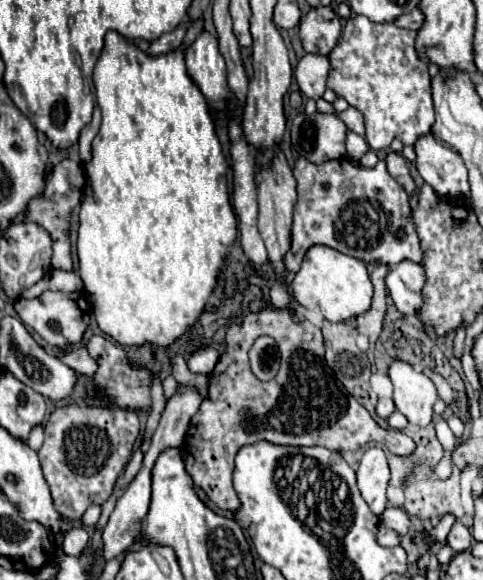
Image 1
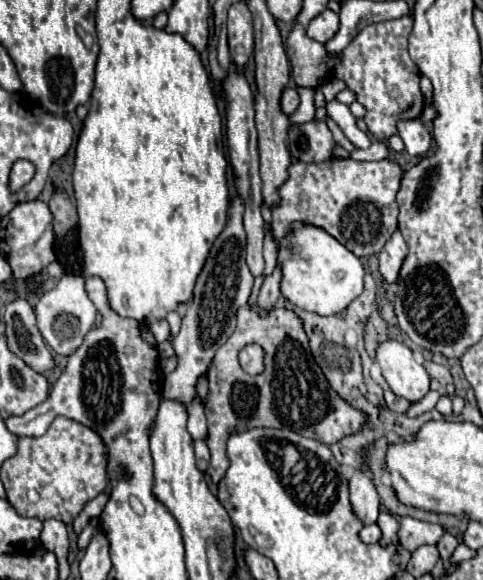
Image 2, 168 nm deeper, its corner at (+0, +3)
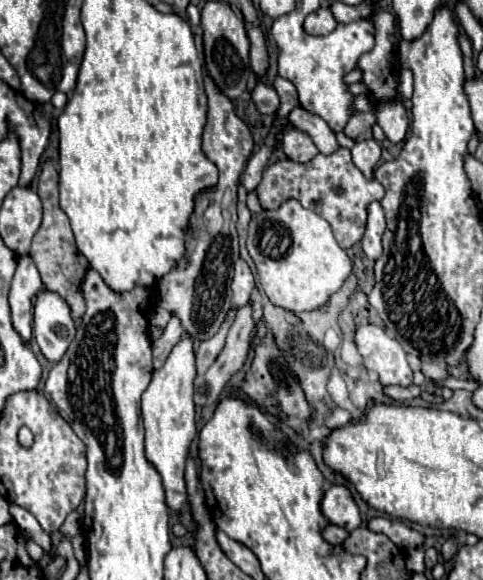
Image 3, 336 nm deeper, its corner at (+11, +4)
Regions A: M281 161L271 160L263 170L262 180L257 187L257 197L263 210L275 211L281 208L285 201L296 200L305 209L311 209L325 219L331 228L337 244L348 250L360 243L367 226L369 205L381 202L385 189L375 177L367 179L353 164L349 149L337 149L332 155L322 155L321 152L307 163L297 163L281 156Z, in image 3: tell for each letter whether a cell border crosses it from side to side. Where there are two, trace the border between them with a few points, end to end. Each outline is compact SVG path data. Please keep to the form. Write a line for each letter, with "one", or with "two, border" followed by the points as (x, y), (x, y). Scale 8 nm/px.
A: one

